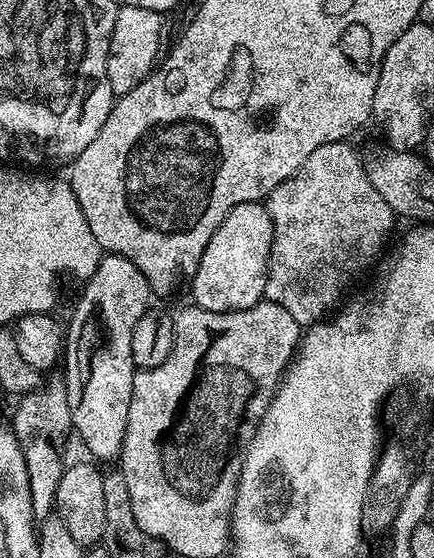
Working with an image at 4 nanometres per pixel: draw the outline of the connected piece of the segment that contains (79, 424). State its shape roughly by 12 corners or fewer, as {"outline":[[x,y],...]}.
{"outline":[[103,255],[64,332],[71,422],[122,454],[144,274]]}

